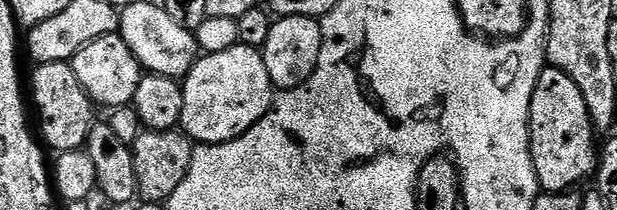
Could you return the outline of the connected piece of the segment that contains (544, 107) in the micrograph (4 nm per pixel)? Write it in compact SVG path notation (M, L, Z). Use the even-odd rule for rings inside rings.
M542 69L537 87L531 100L529 113L529 147L535 164L537 179L541 181L542 191L560 194L573 188L576 182L592 175L599 166L599 146L593 143L594 115L590 114L588 104L583 100L583 92L561 70Z

